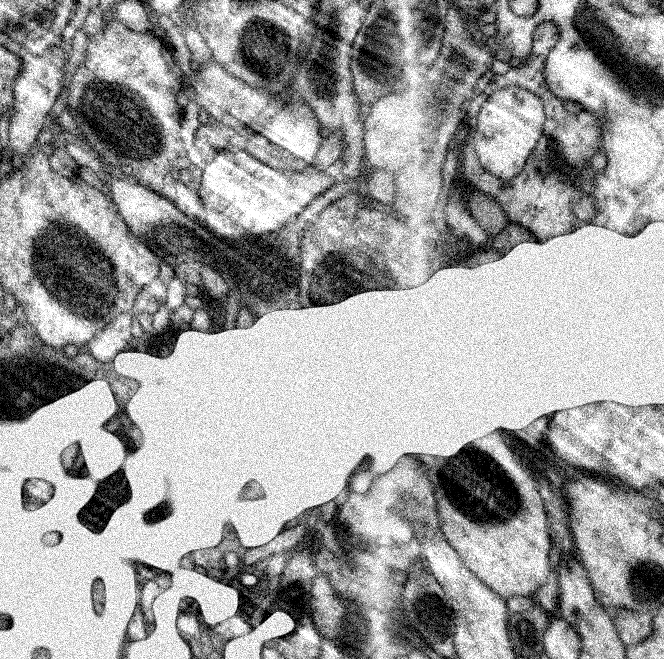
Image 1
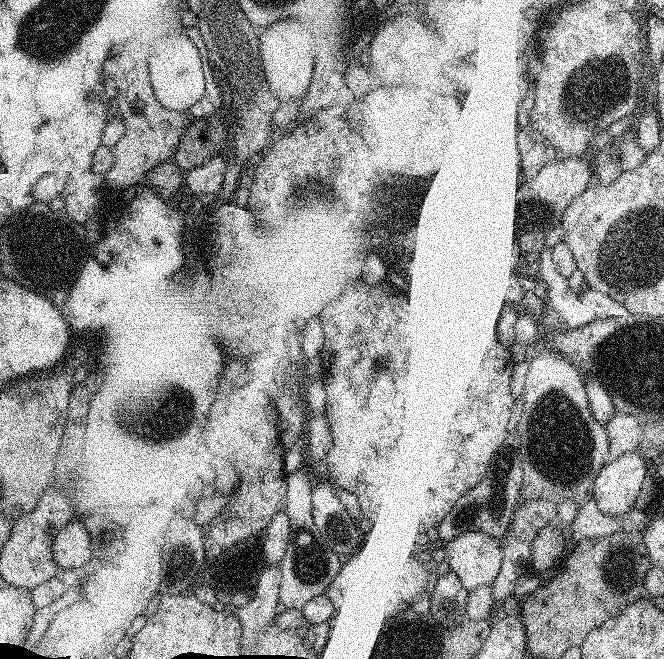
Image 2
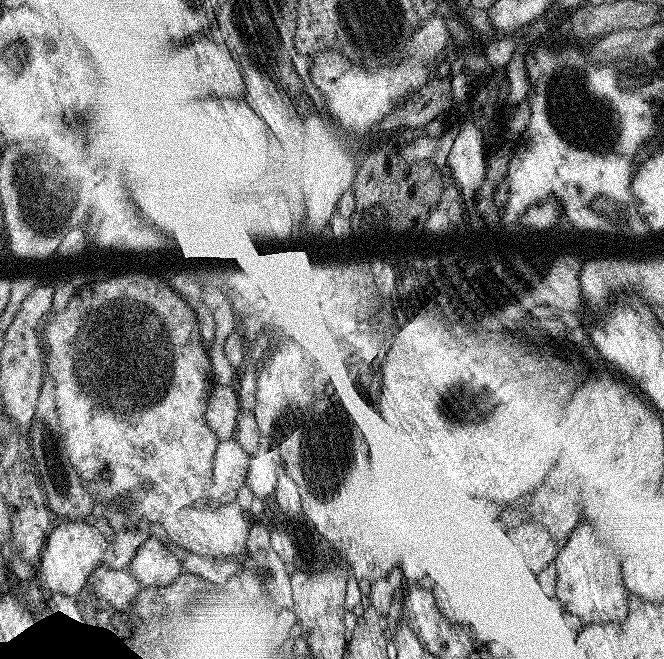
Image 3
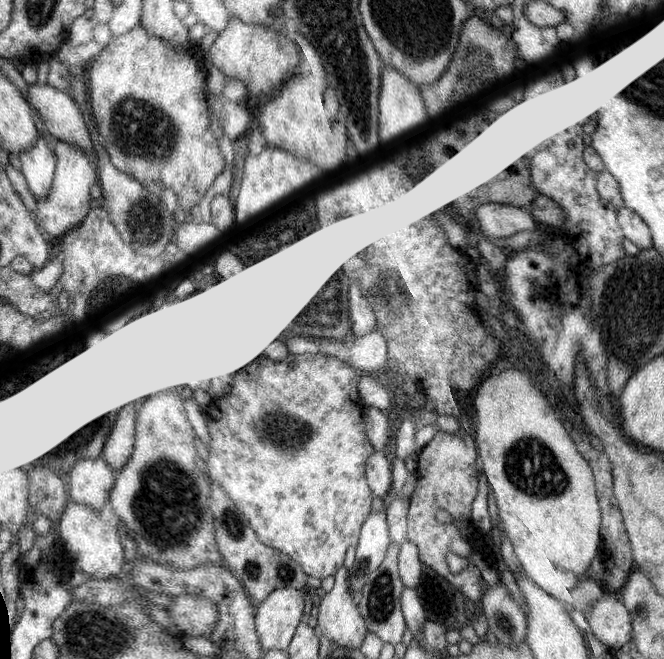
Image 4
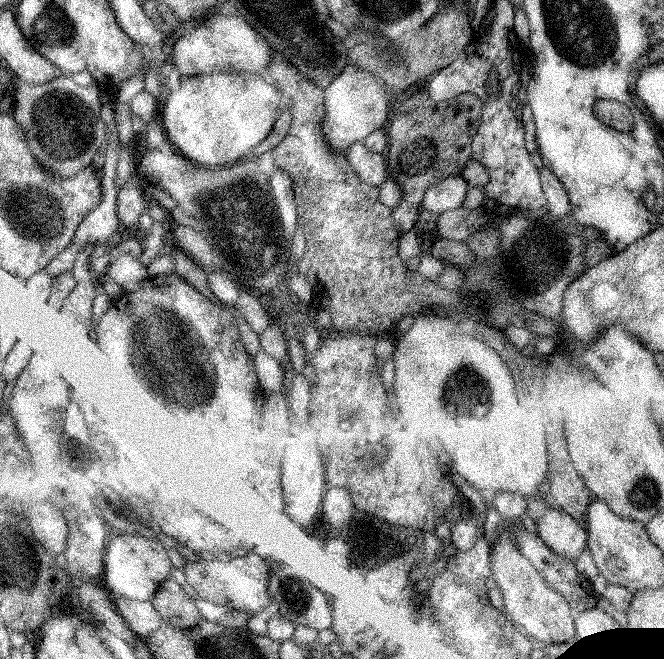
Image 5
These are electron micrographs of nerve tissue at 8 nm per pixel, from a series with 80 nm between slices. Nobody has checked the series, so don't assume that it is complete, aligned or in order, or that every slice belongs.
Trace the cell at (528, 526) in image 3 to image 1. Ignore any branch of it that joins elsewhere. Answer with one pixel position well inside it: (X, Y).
(562, 644)

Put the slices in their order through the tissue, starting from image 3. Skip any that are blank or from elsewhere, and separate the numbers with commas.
3, 5, 4, 2, 1

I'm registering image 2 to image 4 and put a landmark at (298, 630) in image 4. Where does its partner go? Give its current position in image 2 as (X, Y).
(455, 578)

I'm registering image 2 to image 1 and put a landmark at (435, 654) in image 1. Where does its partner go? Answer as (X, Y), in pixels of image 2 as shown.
(175, 598)

